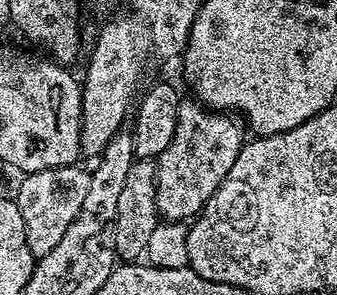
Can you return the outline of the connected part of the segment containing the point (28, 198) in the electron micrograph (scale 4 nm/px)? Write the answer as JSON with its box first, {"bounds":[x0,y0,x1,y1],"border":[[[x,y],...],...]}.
{"bounds":[17,164,90,259],"border":[[[78,164],[46,169],[36,173],[28,173],[19,185],[17,200],[21,219],[25,219],[25,239],[29,243],[29,251],[36,259],[43,257],[69,231],[69,223],[77,219],[77,211],[81,211],[81,202],[89,191],[90,172],[85,168],[79,169]]]}

